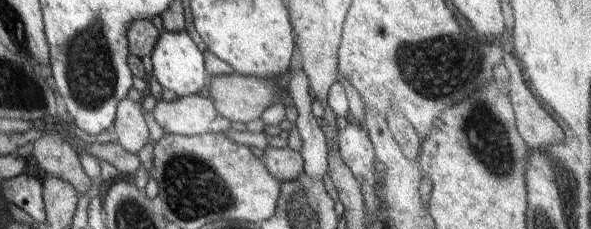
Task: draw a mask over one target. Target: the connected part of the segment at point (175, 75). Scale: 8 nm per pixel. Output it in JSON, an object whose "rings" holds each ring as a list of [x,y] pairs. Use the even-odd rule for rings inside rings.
{"rings":[[[186,30],[180,32],[162,31],[151,54],[152,75],[162,85],[162,89],[171,90],[180,97],[201,94],[210,76],[205,69],[205,58]]]}

